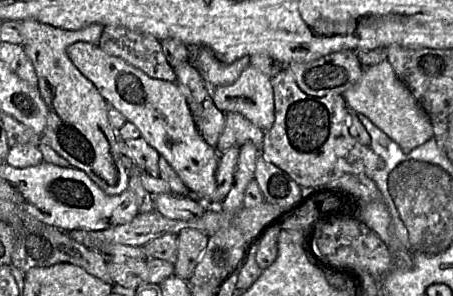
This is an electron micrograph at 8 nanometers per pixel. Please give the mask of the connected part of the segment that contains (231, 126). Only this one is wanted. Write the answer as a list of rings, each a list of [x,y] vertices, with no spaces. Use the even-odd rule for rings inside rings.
[[[228,113],[216,149],[221,154],[231,147],[241,147],[246,143],[253,143],[260,148],[265,133],[263,129],[254,125],[241,114]]]

